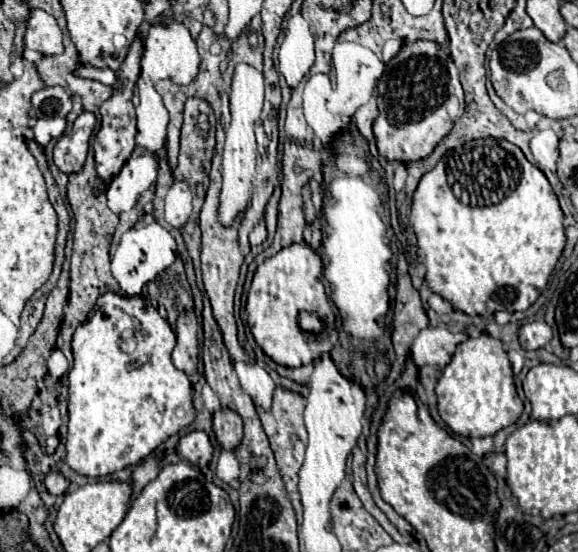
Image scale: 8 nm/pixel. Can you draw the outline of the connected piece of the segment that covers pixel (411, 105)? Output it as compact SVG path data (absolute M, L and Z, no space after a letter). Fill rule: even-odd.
M426 40L404 44L386 64L378 82L378 110L374 138L384 160L410 164L430 156L438 142L448 136L458 116L464 114L464 92L452 58L438 44Z

